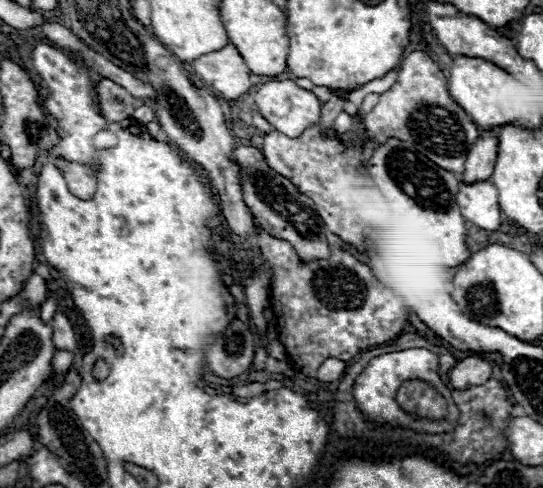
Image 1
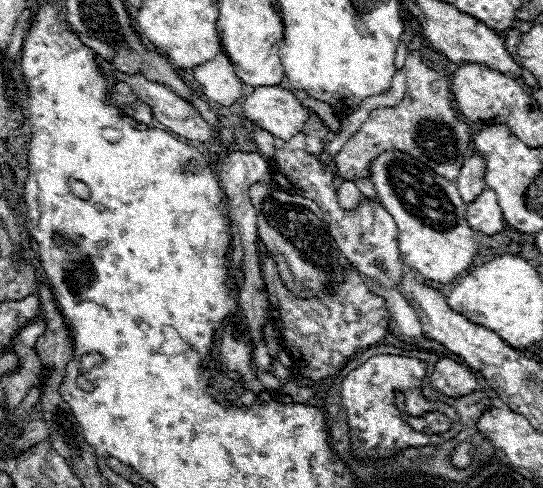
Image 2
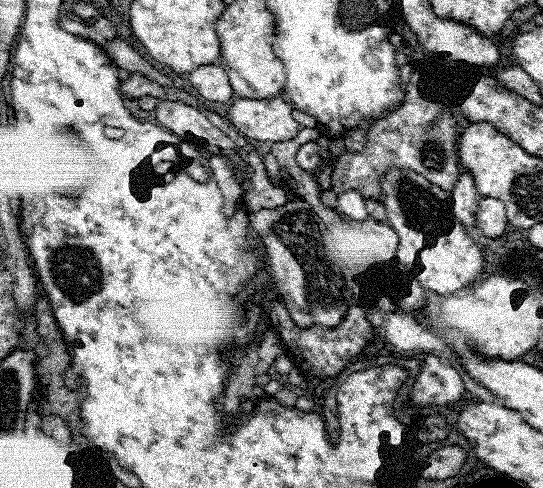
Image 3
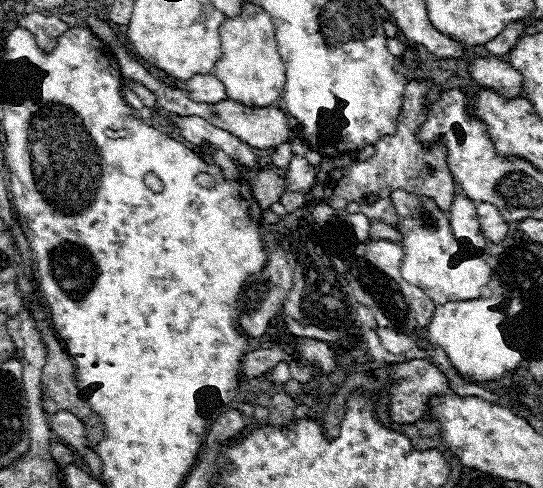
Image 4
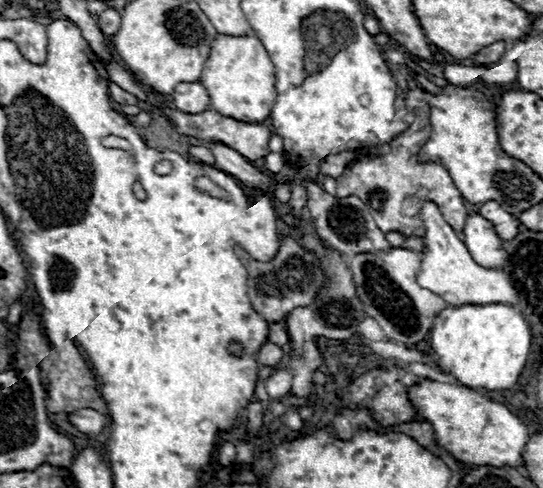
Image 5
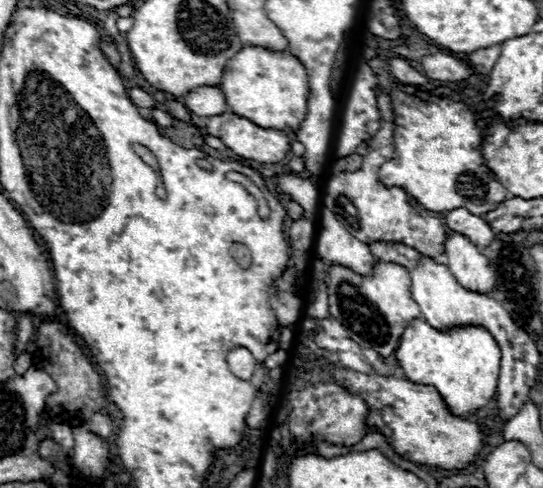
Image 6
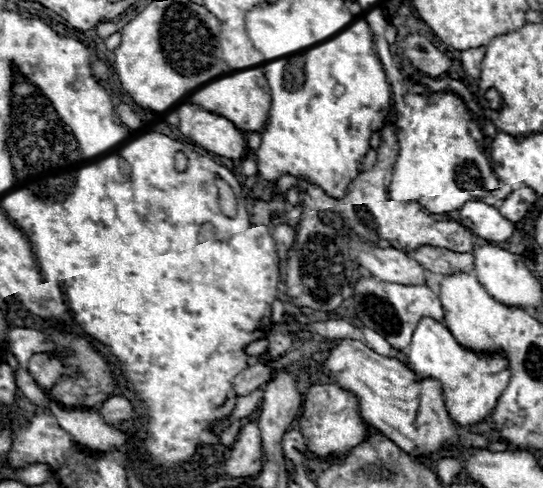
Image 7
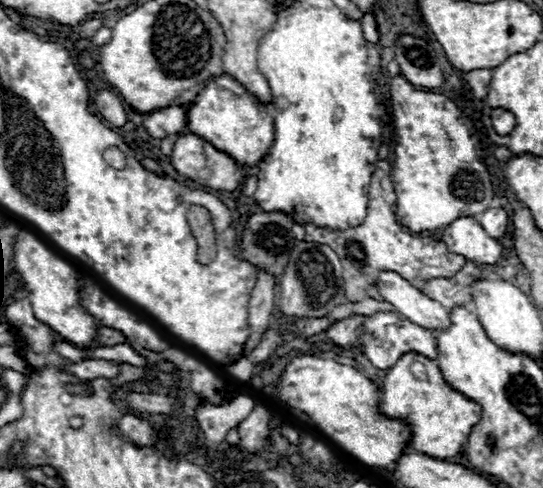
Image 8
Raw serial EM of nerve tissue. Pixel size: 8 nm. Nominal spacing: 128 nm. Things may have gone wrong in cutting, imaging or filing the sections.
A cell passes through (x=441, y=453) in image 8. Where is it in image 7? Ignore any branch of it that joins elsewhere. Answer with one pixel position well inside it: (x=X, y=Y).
(x=472, y=385)

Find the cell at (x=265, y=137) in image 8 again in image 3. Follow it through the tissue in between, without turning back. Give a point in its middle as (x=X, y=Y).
(x=246, y=29)

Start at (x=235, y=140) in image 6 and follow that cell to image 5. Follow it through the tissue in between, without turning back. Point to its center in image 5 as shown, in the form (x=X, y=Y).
(x=251, y=140)

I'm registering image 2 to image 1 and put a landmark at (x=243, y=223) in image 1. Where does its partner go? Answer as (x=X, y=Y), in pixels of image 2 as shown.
(x=243, y=223)

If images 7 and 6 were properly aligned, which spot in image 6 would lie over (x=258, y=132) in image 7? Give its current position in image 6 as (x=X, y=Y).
(x=293, y=145)

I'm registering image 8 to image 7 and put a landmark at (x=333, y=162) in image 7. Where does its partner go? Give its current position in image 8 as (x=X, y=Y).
(x=339, y=177)

